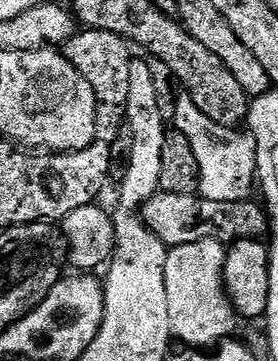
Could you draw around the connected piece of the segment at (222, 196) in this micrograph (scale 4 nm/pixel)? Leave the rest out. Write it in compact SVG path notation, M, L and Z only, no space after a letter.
M185 93L177 96L172 123L180 133L184 133L184 137L188 137L196 153L198 194L208 201L240 201L251 198L250 190L253 187L255 190L258 170L253 135L212 121L212 117L204 114Z

